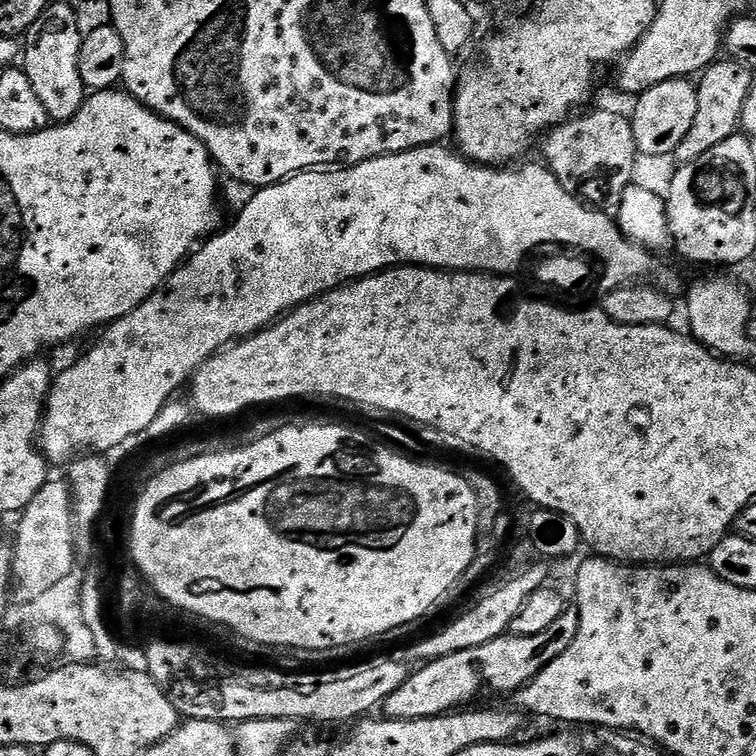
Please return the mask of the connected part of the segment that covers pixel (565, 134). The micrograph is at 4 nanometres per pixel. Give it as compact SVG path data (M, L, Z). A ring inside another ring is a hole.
M587 112L573 115L543 137L544 156L548 159L546 167L568 192L579 194L588 202L592 202L592 199L605 200L610 206L616 206L621 194L632 183L632 167L635 166L638 155L632 126L616 112Z

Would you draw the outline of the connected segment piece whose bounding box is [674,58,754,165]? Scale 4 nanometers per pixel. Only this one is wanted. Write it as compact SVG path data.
M727 58L717 59L716 63L704 69L696 84L698 110L694 113L694 122L686 138L678 142L674 153L677 165L694 162L694 158L702 158L706 150L714 150L718 142L726 142L726 138L737 135L742 106L746 106L746 94L750 94L753 86L753 73Z

